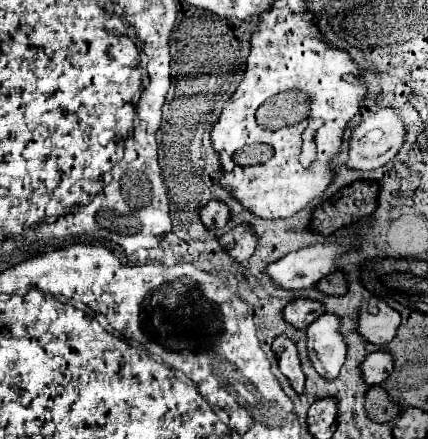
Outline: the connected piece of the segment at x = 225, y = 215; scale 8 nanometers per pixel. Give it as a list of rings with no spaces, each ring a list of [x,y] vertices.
[[[211,200],[199,210],[199,218],[207,228],[225,228],[229,222],[229,208],[217,200]]]

